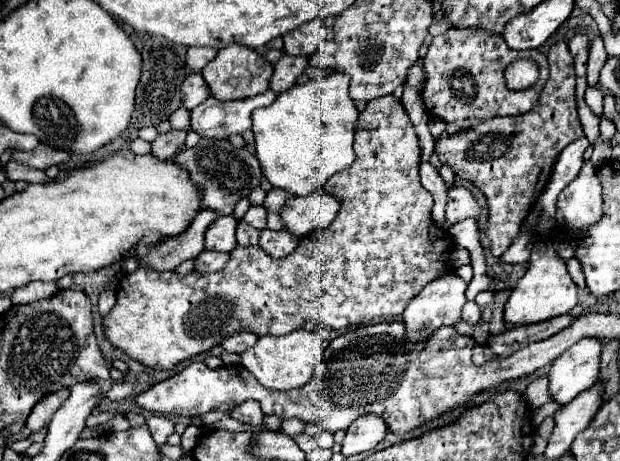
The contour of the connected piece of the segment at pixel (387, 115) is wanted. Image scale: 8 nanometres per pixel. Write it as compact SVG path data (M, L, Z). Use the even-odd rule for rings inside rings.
M393 95L367 101L367 107L359 113L353 149L355 161L351 169L335 173L323 187L325 193L341 201L341 209L329 227L303 237L295 251L281 259L269 257L257 245L237 245L231 251L227 267L217 273L189 271L187 275L179 275L177 271L155 271L139 263L137 271L127 273L121 279L117 303L103 319L107 339L151 369L171 369L189 357L213 349L225 337L239 331L251 331L257 337L285 335L305 321L311 321L331 331L345 333L359 325L399 319L407 301L429 281L451 273L451 251L455 241L431 219L433 197L419 181L421 149L417 133L401 101Z

